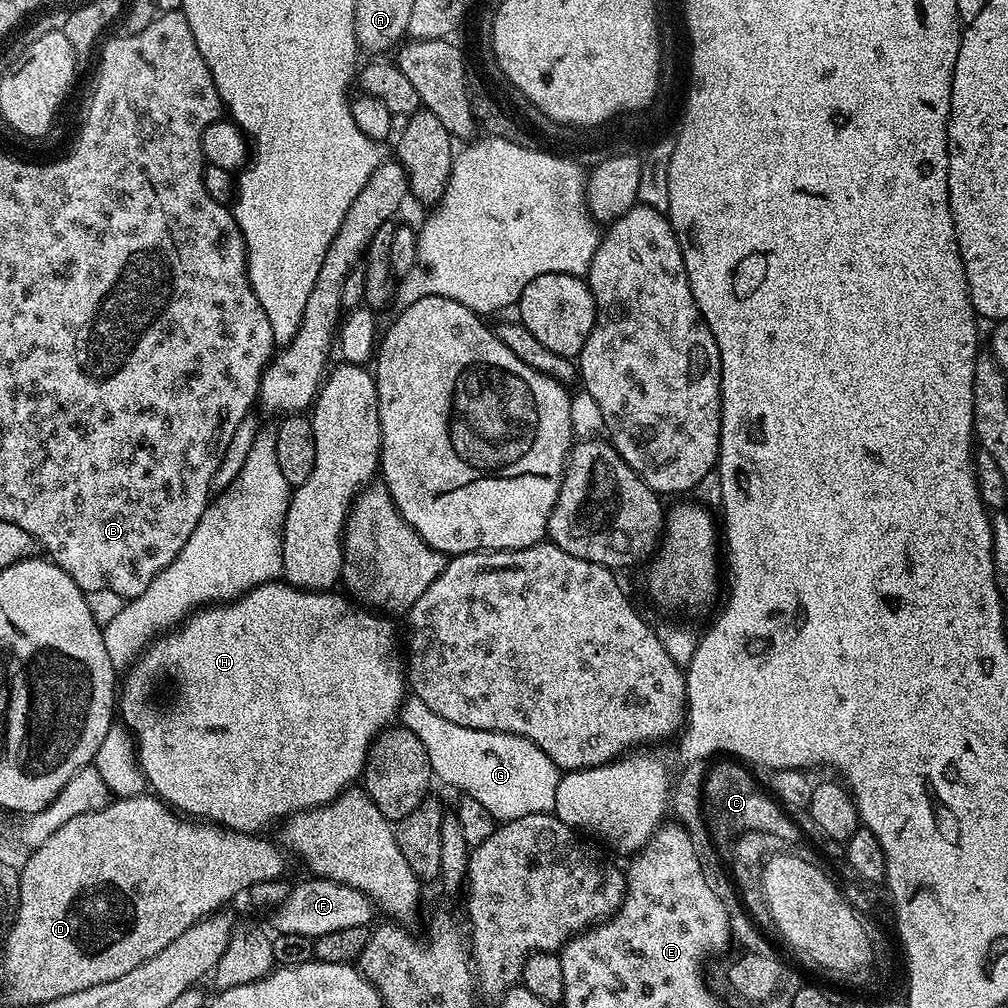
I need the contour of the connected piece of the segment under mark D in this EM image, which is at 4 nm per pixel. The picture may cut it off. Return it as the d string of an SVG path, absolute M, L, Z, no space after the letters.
M141 794L124 799L113 799L104 809L92 813L80 814L70 822L63 823L57 831L46 838L40 845L31 849L32 857L25 862L20 873L20 905L16 921L8 931L4 944L4 972L8 975L8 985L4 992L12 1004L32 1004L39 1006L42 1002L50 1002L54 998L62 998L66 994L78 994L78 990L90 990L90 986L98 986L102 982L114 982L122 978L122 974L130 974L134 966L142 966L150 958L154 958L174 938L186 934L190 926L213 914L219 913L223 904L228 904L236 895L247 893L252 885L258 882L279 880L284 873L284 856L275 843L260 840L259 835L246 832L229 832L226 828L207 822L197 822L192 818L181 818L175 811L155 794Z

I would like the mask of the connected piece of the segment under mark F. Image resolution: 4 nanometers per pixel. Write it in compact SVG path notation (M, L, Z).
M308 878L308 881L291 889L288 899L275 909L277 933L280 936L307 936L317 938L331 934L336 930L349 929L352 926L369 927L373 923L372 915L377 915L378 909L372 899L362 890L354 886L339 884L333 880Z

